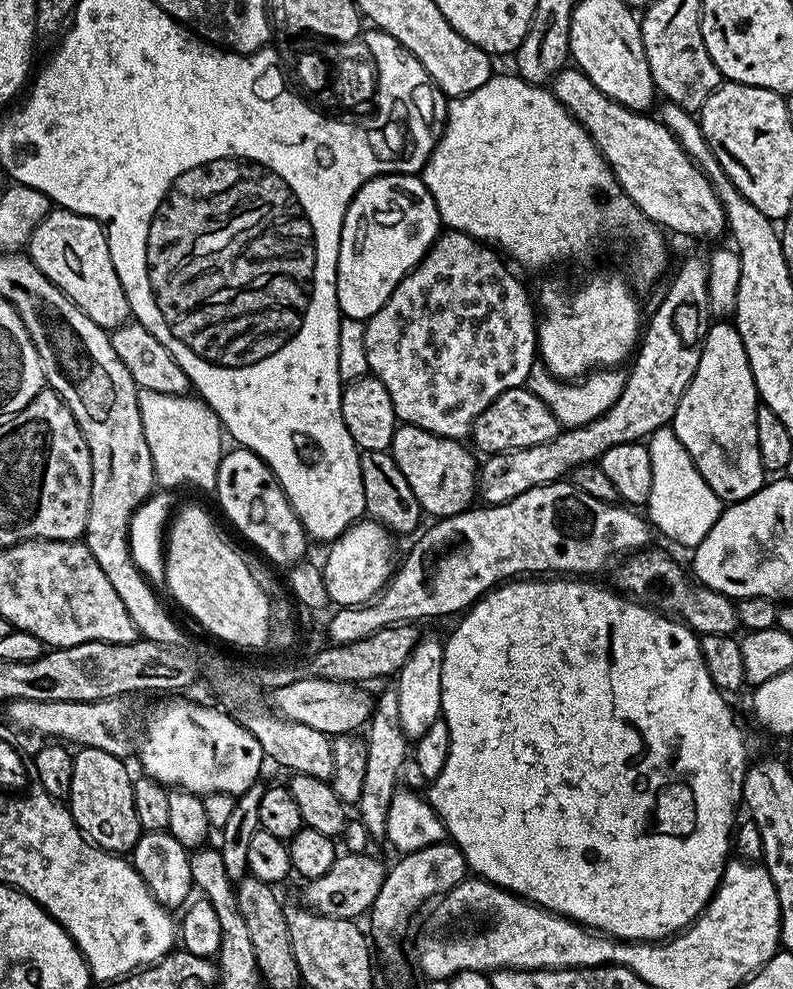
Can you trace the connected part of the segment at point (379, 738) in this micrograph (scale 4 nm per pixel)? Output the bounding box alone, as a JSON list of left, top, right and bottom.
[358,690,410,841]

